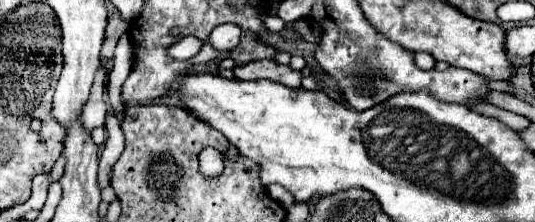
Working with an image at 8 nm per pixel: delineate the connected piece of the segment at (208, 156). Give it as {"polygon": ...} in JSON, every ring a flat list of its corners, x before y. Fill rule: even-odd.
{"polygon":[[206,147,200,155,198,155,198,161,200,161,200,171,204,173,204,175,216,175,216,171,218,169,224,169,222,165,222,155,218,155,218,151,214,149,212,151,212,147]]}

